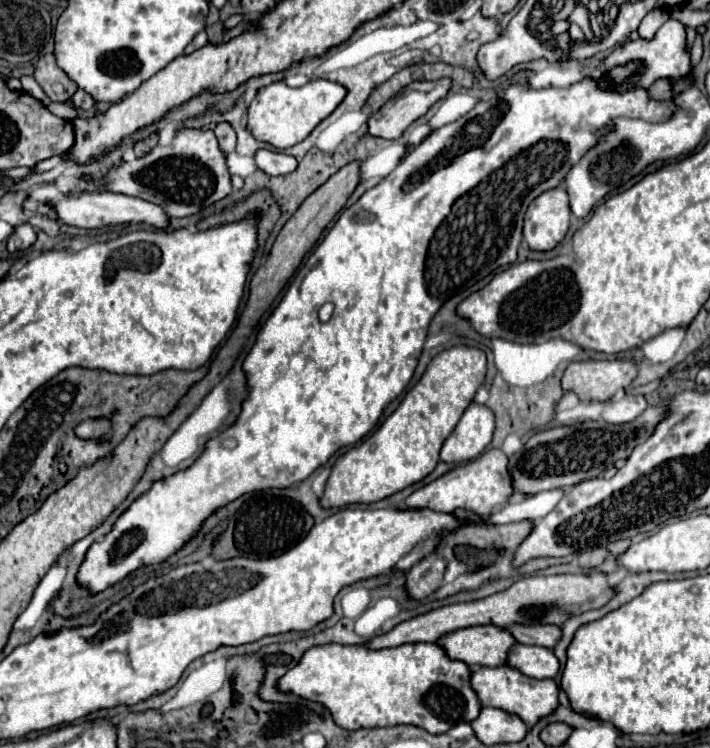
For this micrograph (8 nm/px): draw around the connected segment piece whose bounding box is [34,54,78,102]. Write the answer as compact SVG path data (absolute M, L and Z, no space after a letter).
M46 54L38 60L34 78L44 88L44 92L50 96L52 102L68 102L78 90L76 82L72 82L66 76L66 72L56 64L54 54Z

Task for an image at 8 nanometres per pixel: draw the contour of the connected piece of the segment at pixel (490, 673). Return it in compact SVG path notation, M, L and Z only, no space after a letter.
M480 666L474 668L470 674L470 686L476 692L478 700L482 706L492 706L492 708L502 708L510 714L520 716L528 726L534 726L540 718L552 714L558 706L558 684L554 680L534 680L518 670L512 670L510 666Z

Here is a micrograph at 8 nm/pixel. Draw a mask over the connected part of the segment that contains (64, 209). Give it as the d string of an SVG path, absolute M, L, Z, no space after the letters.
M84 192L80 196L68 196L58 202L48 202L56 210L56 218L62 224L78 226L78 228L100 228L104 224L126 224L126 222L146 222L154 228L164 228L168 224L168 216L160 206L152 206L152 202L144 202L142 198L132 198L126 194L104 194L104 192Z

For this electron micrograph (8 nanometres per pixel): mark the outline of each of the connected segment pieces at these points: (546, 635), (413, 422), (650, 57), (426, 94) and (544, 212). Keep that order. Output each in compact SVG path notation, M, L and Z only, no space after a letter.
M512 624L506 628L512 638L520 644L534 644L534 646L544 646L550 648L560 640L560 628L558 626L524 626L524 624Z
M452 346L432 358L428 364L424 376L418 380L418 384L406 394L406 398L400 402L400 406L394 410L392 416L388 416L366 440L352 446L348 452L336 458L332 472L326 482L326 492L320 498L320 504L324 508L342 508L348 504L370 504L378 502L386 496L392 496L394 492L400 492L402 488L420 482L424 476L428 476L438 460L440 460L440 448L444 440L450 436L454 426L458 424L460 416L472 402L476 390L482 386L486 378L486 354L480 348L474 346Z
M668 20L660 26L660 30L650 38L650 40L644 40L644 38L638 38L638 40L628 40L624 42L622 46L618 46L610 56L604 58L604 64L600 68L596 68L594 72L590 72L590 76L594 76L602 86L608 86L610 82L602 78L602 72L610 70L612 66L616 64L624 64L624 62L630 62L630 60L642 60L646 64L646 72L644 74L636 74L632 78L628 78L626 82L622 84L616 84L614 88L624 92L624 90L630 90L632 86L644 86L648 88L650 84L654 84L656 80L660 78L680 78L684 74L688 74L692 70L690 66L690 52L688 52L688 44L686 44L686 28L684 24L676 22L676 20Z
M440 78L434 82L420 80L404 86L378 112L374 112L372 118L368 118L368 132L386 140L400 138L402 132L414 120L424 116L434 102L444 98L450 92L450 88L450 78Z
M562 186L540 194L526 210L524 240L532 250L552 250L570 226L568 194Z

